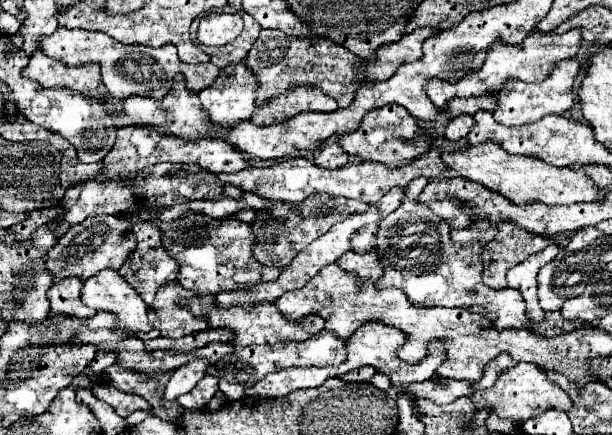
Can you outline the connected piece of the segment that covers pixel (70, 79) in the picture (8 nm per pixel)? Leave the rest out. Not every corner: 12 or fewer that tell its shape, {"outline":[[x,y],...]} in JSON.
{"outline":[[40,50],[30,56],[22,76],[44,88],[96,90],[100,66],[62,66]]}

